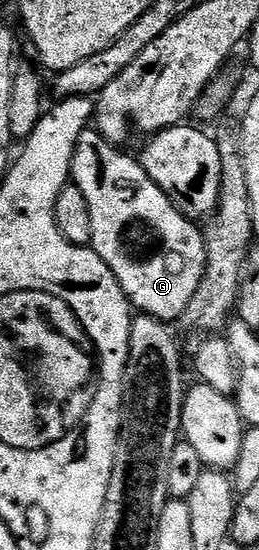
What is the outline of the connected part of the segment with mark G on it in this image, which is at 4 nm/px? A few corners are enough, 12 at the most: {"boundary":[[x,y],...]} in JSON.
{"boundary":[[97,129],[71,179],[132,308],[178,320],[203,231]]}

